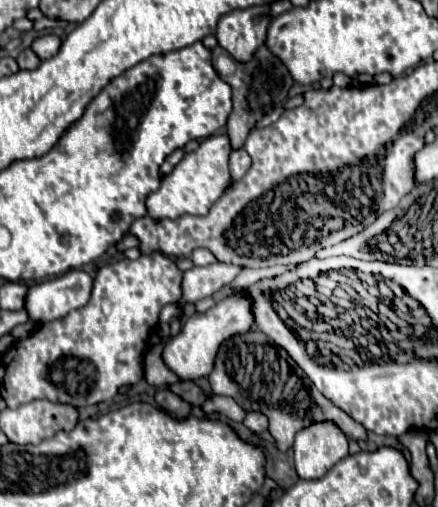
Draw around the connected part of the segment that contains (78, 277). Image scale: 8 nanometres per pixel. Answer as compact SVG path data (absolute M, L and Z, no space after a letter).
M72 269L56 279L32 285L24 309L36 323L48 323L66 317L72 309L84 307L90 299L92 277L86 271Z

